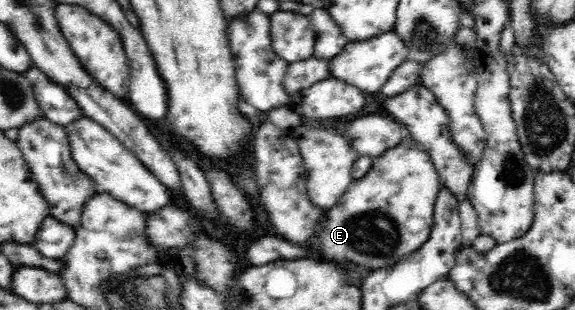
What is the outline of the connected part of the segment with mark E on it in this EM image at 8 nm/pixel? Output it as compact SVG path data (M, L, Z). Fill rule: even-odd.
M410 135L406 136L394 148L388 148L384 154L373 157L370 170L362 178L354 179L338 203L325 211L322 220L314 228L314 236L306 244L297 246L275 233L270 233L252 239L252 244L248 246L244 256L246 264L252 264L255 267L280 259L312 259L324 255L322 260L354 263L368 271L392 266L404 256L414 253L428 240L440 184L441 180L431 156Z

